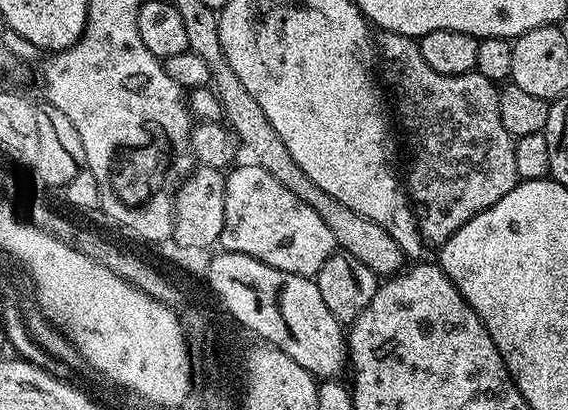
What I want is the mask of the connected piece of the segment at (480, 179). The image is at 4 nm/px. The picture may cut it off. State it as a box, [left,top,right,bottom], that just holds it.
[379,31,519,245]

